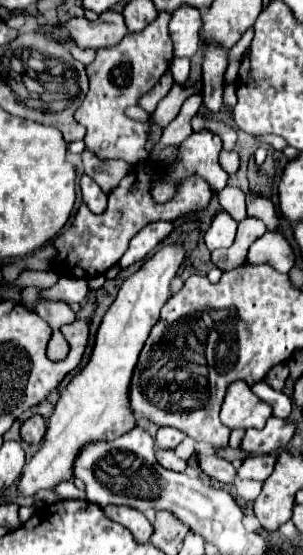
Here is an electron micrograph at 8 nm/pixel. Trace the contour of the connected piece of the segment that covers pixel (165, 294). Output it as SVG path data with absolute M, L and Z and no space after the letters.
M182 244L162 246L148 258L138 272L122 282L122 288L104 316L96 334L90 362L60 392L60 404L50 416L50 426L42 448L24 466L20 476L20 492L32 496L40 488L54 488L62 480L72 478L72 464L80 448L94 440L114 440L136 426L134 414L128 410L128 386L138 354L160 318L160 308L170 298L170 280L178 272L186 248Z

